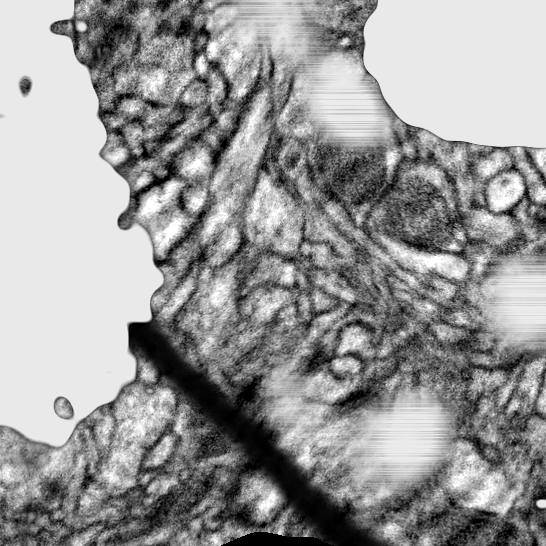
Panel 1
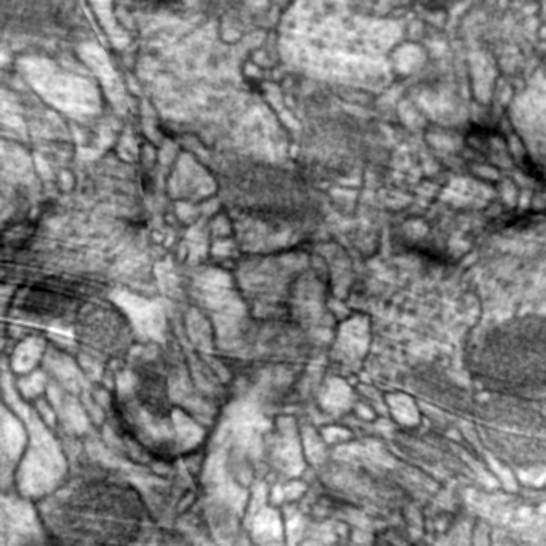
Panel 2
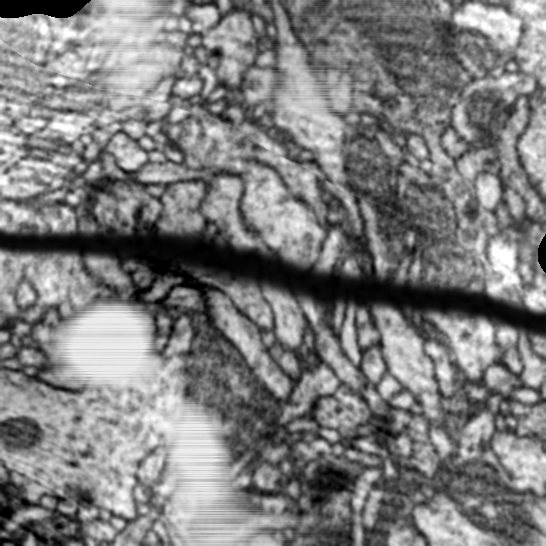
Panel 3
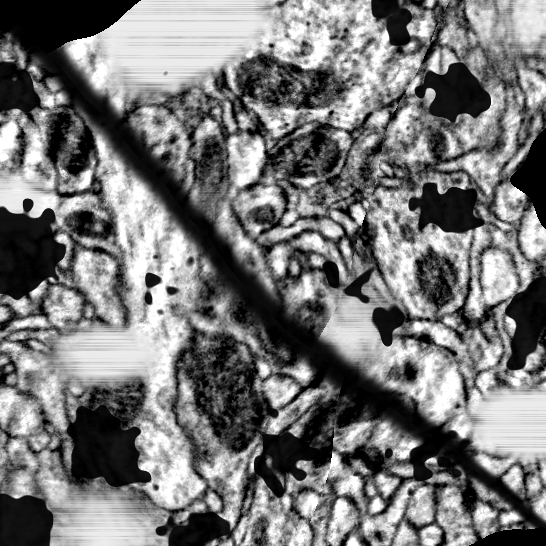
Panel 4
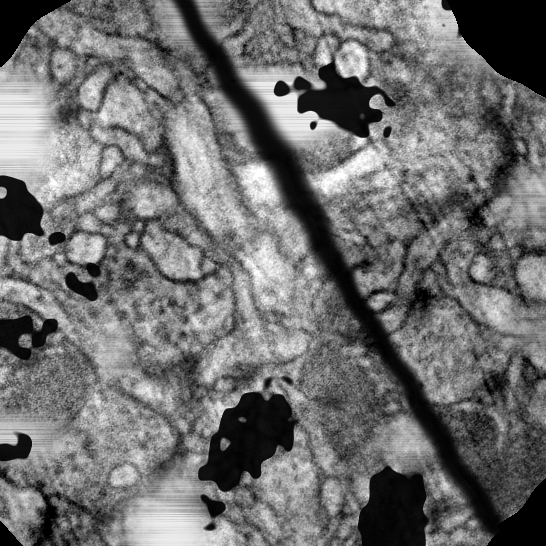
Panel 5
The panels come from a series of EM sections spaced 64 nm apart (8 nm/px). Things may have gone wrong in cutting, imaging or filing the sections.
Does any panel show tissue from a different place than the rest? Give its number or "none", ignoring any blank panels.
4

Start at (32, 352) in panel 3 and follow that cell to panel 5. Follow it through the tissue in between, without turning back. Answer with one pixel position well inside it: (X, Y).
(189, 467)

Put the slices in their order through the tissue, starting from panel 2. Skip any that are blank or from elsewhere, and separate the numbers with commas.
2, 5, 1, 3

